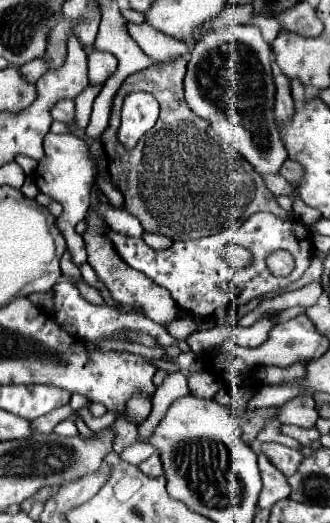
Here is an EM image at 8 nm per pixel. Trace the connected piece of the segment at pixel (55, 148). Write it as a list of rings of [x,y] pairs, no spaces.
[[[49,132],[47,142],[44,143],[44,157],[38,161],[36,169],[40,174],[40,176],[36,176],[36,184],[44,195],[48,195],[50,199],[54,199],[62,205],[62,213],[56,219],[56,227],[60,229],[62,237],[66,239],[66,245],[72,253],[74,263],[82,265],[86,261],[86,245],[84,245],[82,235],[78,235],[74,231],[74,227],[78,221],[84,221],[86,211],[90,207],[90,187],[96,179],[96,161],[90,157],[86,141],[82,141],[74,135]]]

